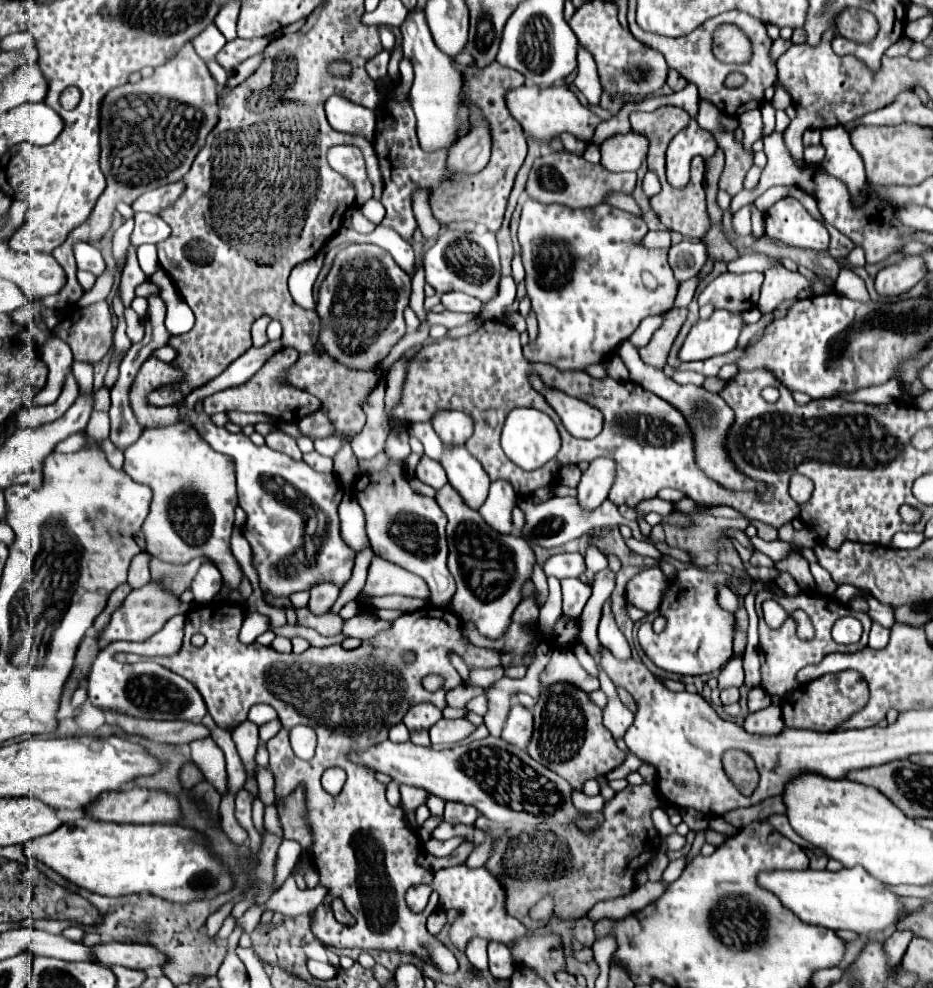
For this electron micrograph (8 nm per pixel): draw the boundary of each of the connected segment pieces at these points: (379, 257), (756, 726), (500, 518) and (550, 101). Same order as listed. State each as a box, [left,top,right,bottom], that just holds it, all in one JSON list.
[[317,244,411,368],[743,704,785,734],[479,480,517,534],[505,86,601,140]]

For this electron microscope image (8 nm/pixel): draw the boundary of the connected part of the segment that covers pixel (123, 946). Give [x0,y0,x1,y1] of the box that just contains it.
[93,942,167,970]

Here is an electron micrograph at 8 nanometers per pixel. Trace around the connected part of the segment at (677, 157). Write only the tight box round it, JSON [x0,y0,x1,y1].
[665,120,715,162]

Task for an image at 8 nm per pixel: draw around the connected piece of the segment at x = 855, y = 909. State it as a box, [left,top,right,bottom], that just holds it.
[759,868,901,934]

